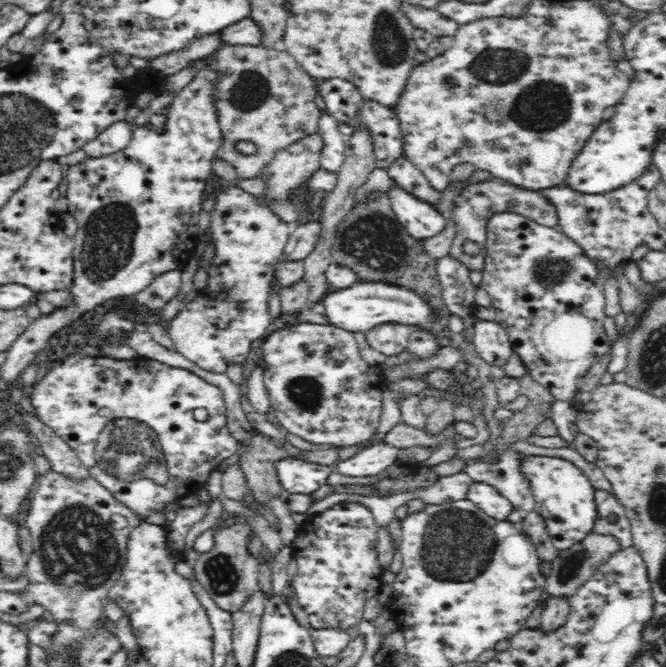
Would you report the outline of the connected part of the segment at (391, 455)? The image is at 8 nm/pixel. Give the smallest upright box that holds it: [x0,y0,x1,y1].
[332,443,399,476]

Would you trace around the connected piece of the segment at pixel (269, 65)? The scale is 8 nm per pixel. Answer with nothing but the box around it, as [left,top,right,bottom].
[189,43,322,179]

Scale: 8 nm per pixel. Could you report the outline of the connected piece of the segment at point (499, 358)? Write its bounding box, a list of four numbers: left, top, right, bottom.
[472,319,514,368]

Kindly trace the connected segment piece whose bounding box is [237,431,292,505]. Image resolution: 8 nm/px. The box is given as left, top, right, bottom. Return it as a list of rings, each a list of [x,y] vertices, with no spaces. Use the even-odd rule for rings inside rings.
[[[253,432],[247,447],[239,445],[240,460],[237,465],[244,473],[248,490],[253,500],[267,505],[272,496],[285,496],[284,486],[280,484],[276,464],[278,460],[292,457],[277,439]]]

